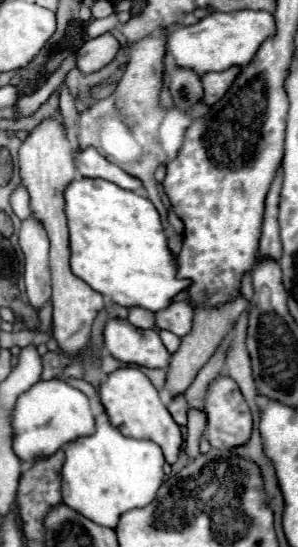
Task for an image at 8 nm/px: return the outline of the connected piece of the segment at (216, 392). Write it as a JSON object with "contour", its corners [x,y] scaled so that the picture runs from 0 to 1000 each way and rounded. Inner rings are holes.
{"contour":[[[735,684],[701,702],[695,720],[688,720],[688,757],[695,757],[688,793],[715,819],[782,819],[836,804],[842,786],[849,786],[849,761],[836,753],[822,728],[809,724],[809,713],[795,709],[795,702],[782,702],[782,695],[768,695],[768,687]]]}

